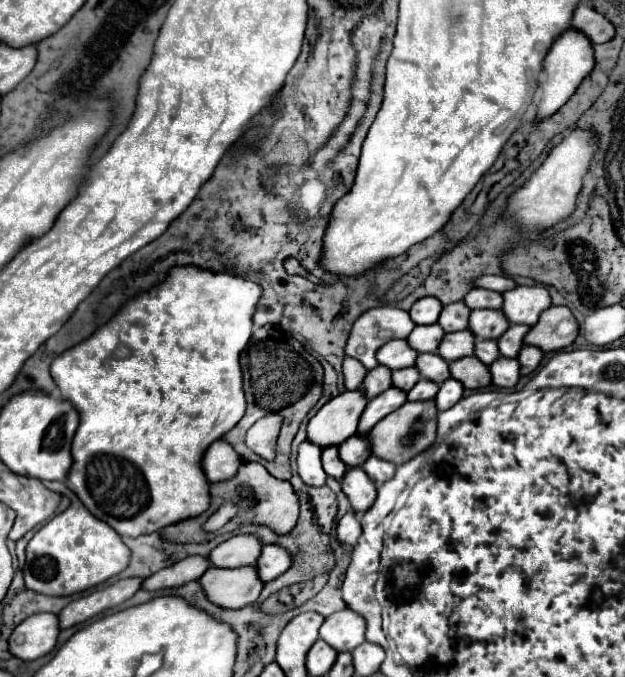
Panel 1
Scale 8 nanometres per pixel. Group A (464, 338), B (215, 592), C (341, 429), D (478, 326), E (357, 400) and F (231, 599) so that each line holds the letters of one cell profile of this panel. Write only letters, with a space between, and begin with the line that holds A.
A
B F
C E
D

